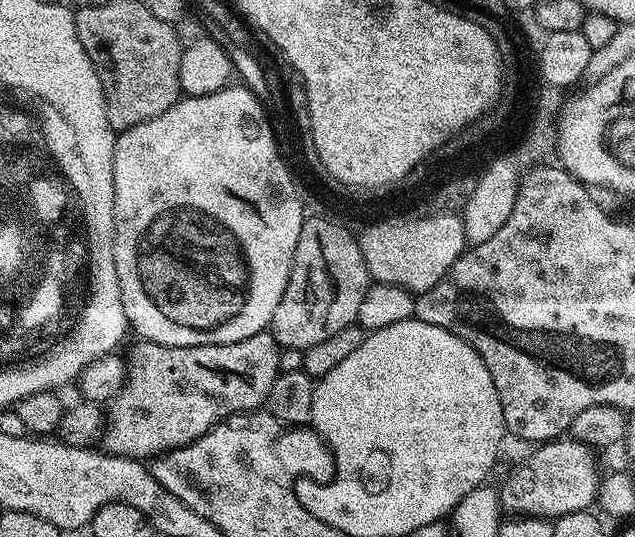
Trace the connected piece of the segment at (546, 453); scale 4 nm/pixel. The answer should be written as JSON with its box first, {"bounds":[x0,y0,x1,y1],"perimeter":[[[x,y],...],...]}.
{"bounds":[498,438,598,518],"perimeter":[[[557,438],[541,443],[508,477],[504,480],[504,485],[498,488],[498,495],[500,497],[500,507],[509,517],[512,518],[555,518],[558,516],[565,516],[566,514],[574,514],[575,512],[589,511],[596,502],[596,485],[598,483],[598,475],[596,476],[596,462],[592,458],[594,456],[593,449],[587,448],[585,444],[580,444],[578,441],[571,438]]]}

